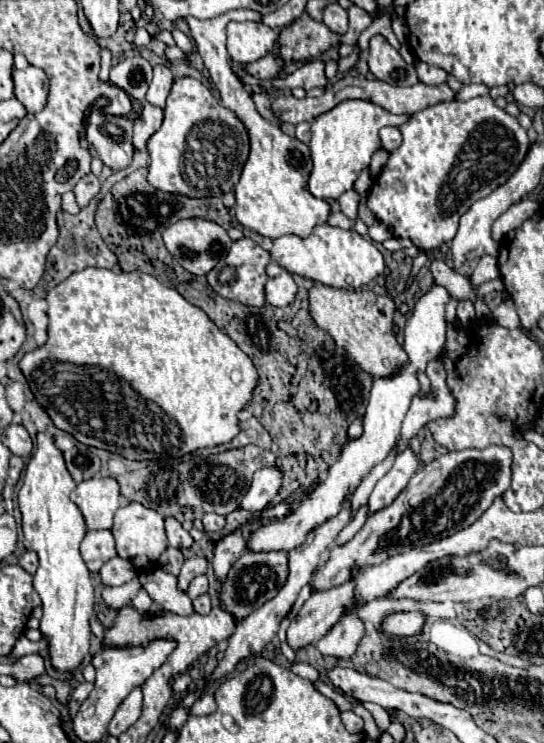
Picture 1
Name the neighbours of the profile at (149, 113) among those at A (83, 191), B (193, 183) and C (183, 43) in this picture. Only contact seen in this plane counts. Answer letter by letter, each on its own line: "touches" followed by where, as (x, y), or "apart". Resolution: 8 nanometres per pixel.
A: apart
B: touches (157, 130)
C: apart

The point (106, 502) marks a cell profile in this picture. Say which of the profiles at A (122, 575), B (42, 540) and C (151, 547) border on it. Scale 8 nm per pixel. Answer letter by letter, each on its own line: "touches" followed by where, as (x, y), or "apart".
A: apart
B: touches (78, 507)
C: touches (113, 518)

